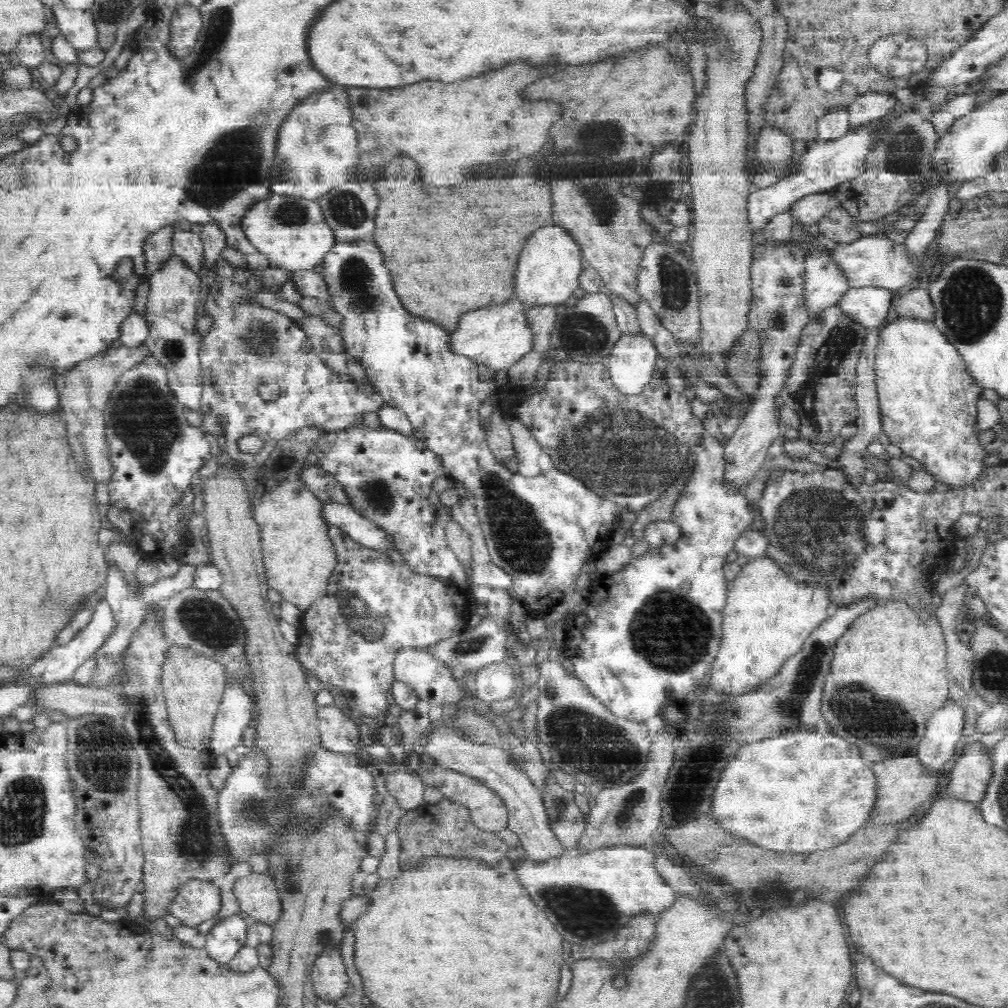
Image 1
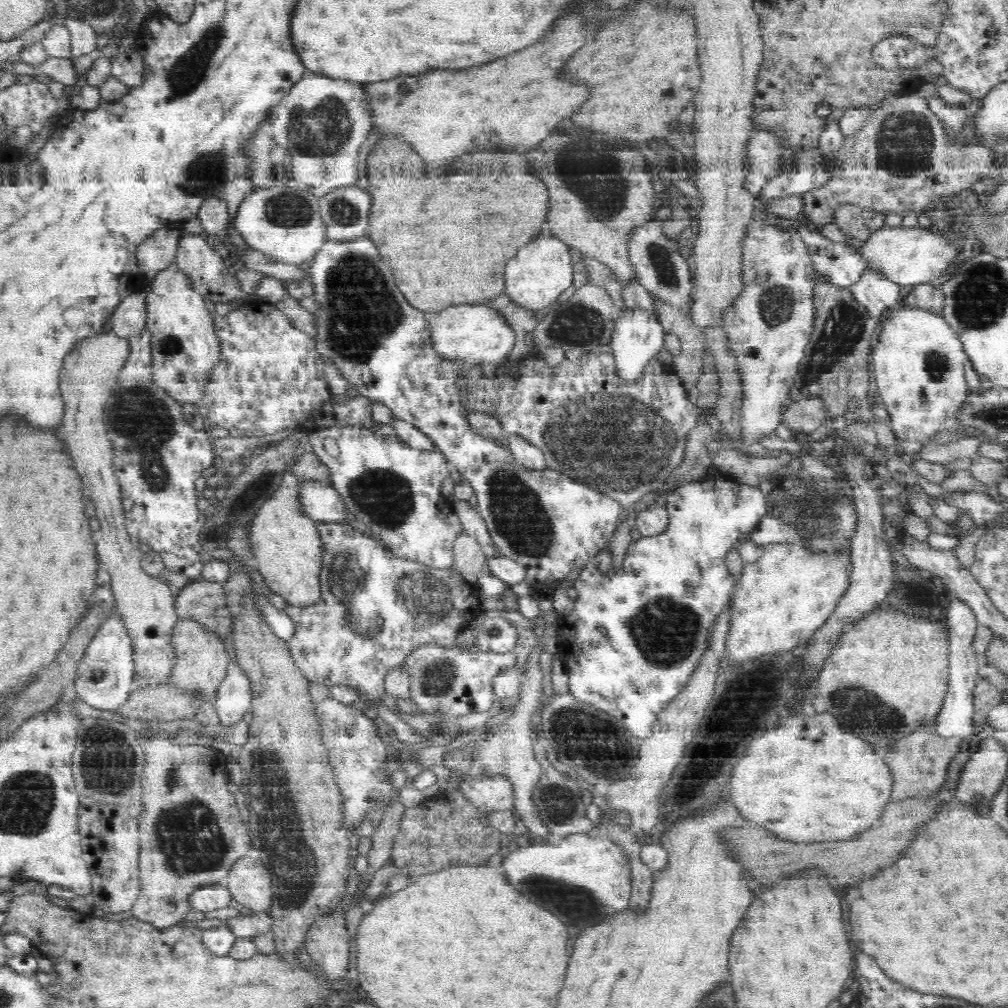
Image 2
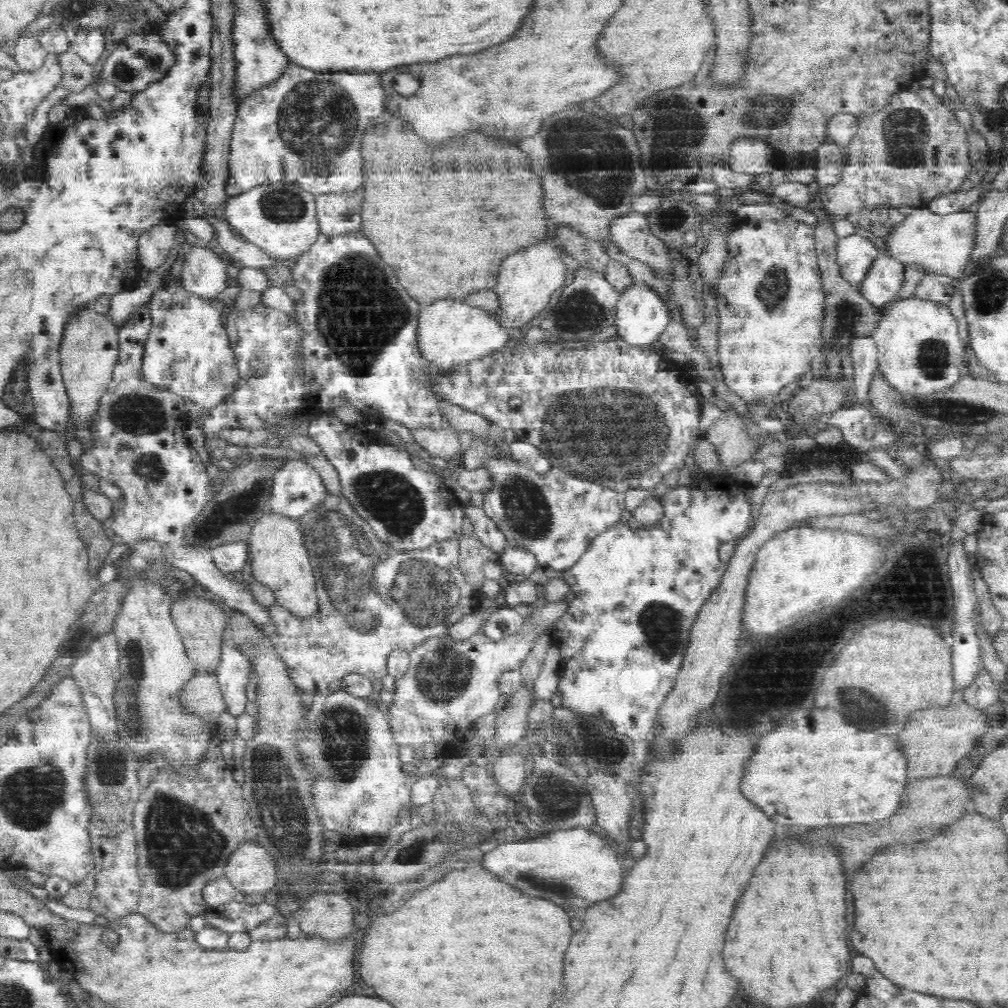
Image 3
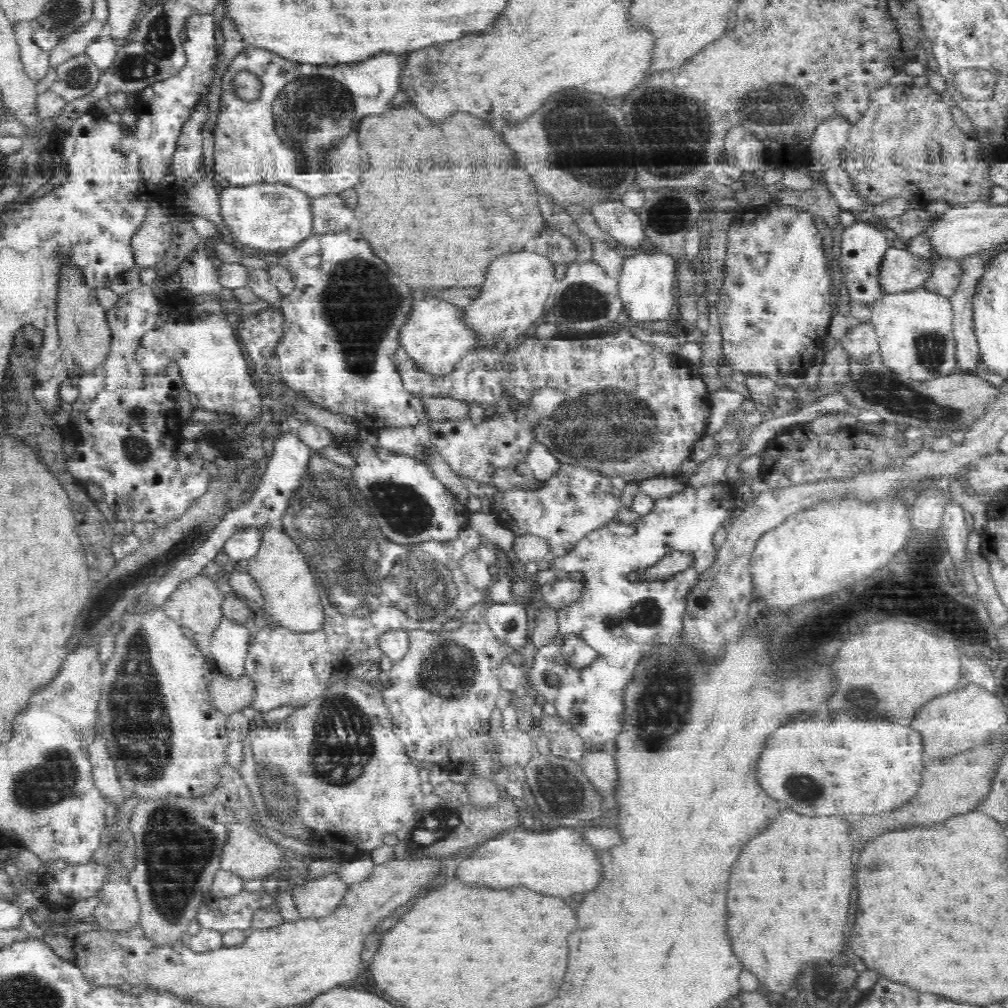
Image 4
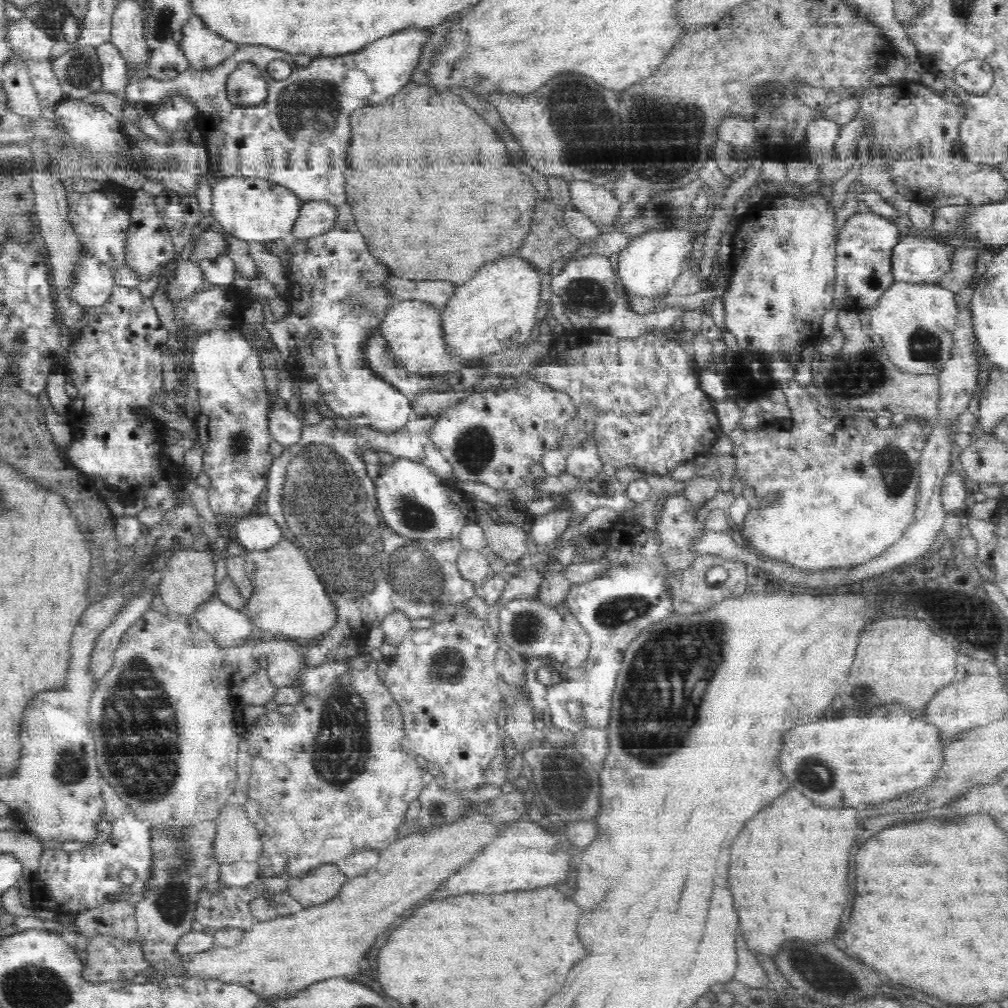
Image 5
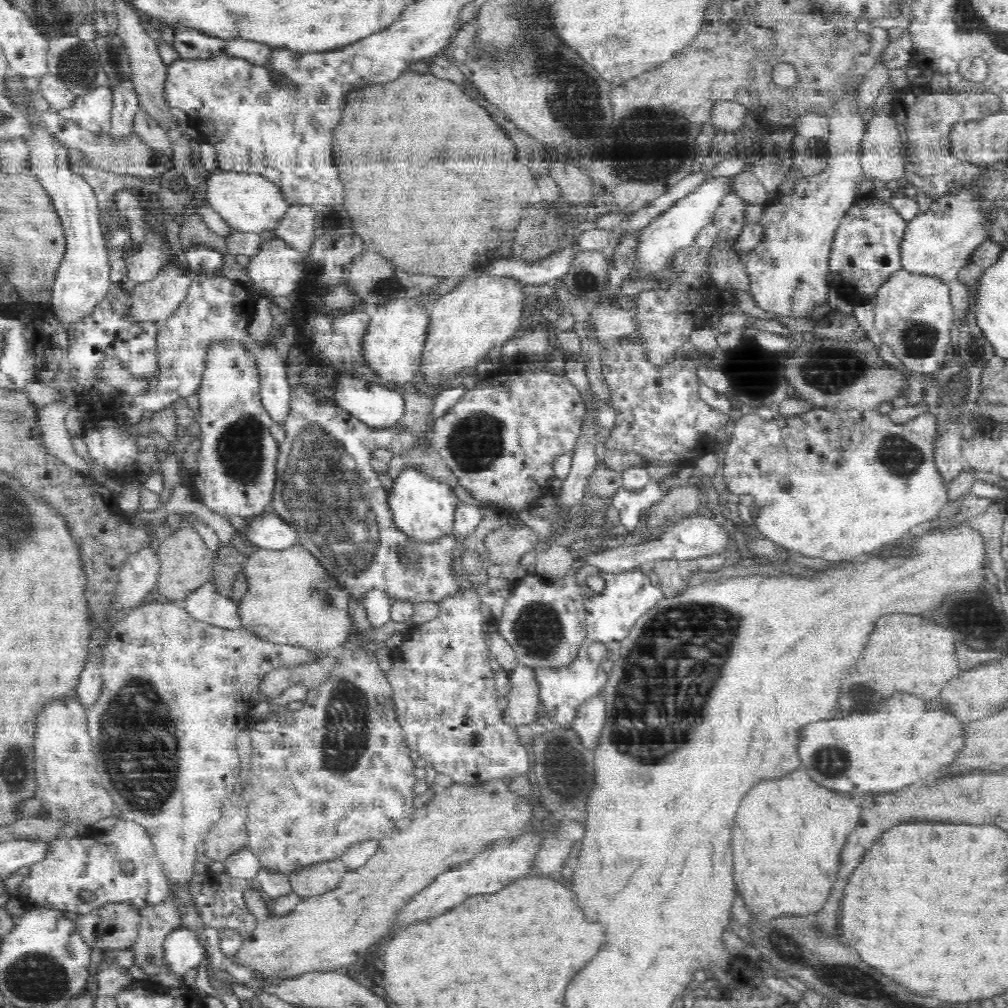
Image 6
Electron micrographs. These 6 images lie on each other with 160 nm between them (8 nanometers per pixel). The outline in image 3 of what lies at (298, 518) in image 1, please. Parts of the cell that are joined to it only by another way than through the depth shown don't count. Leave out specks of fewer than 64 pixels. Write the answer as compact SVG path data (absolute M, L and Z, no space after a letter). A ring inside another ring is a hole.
M262 515L250 528L249 553L254 578L272 591L274 604L307 621L318 612L318 595L310 557L302 544L296 520L280 515Z

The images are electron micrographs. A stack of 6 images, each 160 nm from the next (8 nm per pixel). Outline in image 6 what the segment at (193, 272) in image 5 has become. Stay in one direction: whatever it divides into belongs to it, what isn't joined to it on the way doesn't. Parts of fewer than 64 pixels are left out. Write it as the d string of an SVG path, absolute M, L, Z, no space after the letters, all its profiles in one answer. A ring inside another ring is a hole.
M164 266L149 281L128 292L124 317L134 323L167 321L186 299L192 275L183 267Z

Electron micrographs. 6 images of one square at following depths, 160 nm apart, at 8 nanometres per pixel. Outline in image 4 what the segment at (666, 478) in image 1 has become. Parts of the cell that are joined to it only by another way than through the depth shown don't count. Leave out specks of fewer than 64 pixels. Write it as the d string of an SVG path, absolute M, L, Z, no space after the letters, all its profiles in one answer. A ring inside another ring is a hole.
M626 331L592 333L585 339L575 336L566 338L538 338L532 334L510 348L508 353L499 353L495 348L475 348L455 367L450 374L433 375L416 369L406 351L396 346L390 352L392 365L400 375L402 386L413 397L451 396L466 401L476 401L484 408L495 404L502 396L502 385L507 387L512 401L524 402L532 390L554 387L567 394L564 406L553 420L540 423L537 439L564 464L578 464L596 470L604 476L620 476L624 480L644 480L652 477L675 476L684 460L694 452L696 441L707 436L709 416L708 389L698 370L687 364L679 353L663 352L654 344L643 342Z

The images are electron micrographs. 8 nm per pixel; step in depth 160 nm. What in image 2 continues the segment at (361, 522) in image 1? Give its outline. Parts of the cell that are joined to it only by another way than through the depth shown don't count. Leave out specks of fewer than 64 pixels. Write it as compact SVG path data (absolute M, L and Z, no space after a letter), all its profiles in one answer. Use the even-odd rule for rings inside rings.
M298 478L296 503L302 514L313 521L347 521L348 512L342 497L326 480Z

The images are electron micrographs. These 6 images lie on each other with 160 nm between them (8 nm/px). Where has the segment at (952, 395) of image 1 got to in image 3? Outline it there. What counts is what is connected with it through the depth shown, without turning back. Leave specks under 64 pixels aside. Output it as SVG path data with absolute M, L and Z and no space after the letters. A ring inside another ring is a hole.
M911 295L899 300L894 300L892 304L884 305L881 310L881 318L870 332L870 336L875 340L878 349L879 370L900 392L910 394L924 394L924 392L938 392L948 386L952 386L960 375L966 371L964 362L964 342L960 339L960 330L954 314L947 305L922 299Z

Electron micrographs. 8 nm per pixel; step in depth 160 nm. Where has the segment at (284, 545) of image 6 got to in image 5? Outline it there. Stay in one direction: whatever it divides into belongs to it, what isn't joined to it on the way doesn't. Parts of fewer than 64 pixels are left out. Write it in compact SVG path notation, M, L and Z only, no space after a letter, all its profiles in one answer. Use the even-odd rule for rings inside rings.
M263 511L234 520L230 532L248 551L268 550L284 540L279 523Z

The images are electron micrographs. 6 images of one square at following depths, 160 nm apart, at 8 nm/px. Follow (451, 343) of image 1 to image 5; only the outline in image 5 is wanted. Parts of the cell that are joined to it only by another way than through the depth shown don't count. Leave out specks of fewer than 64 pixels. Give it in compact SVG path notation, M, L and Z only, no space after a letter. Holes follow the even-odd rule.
M418 300L398 301L388 307L380 318L380 337L384 339L384 352L392 365L410 375L433 376L445 371L456 371L462 364L458 359L446 355L444 341L440 334L440 312Z

